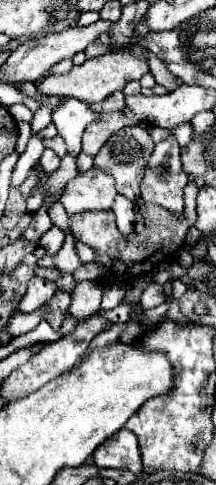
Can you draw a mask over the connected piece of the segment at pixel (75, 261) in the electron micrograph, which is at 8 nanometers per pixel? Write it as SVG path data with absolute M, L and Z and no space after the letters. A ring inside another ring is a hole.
M67 232L62 249L60 249L54 257L44 255L42 259L38 259L38 265L40 265L40 267L58 267L58 269L62 269L62 271L66 271L66 273L74 273L74 271L82 265L82 261L80 261L78 255L76 255L74 243L76 243L76 239L74 239L73 234Z

